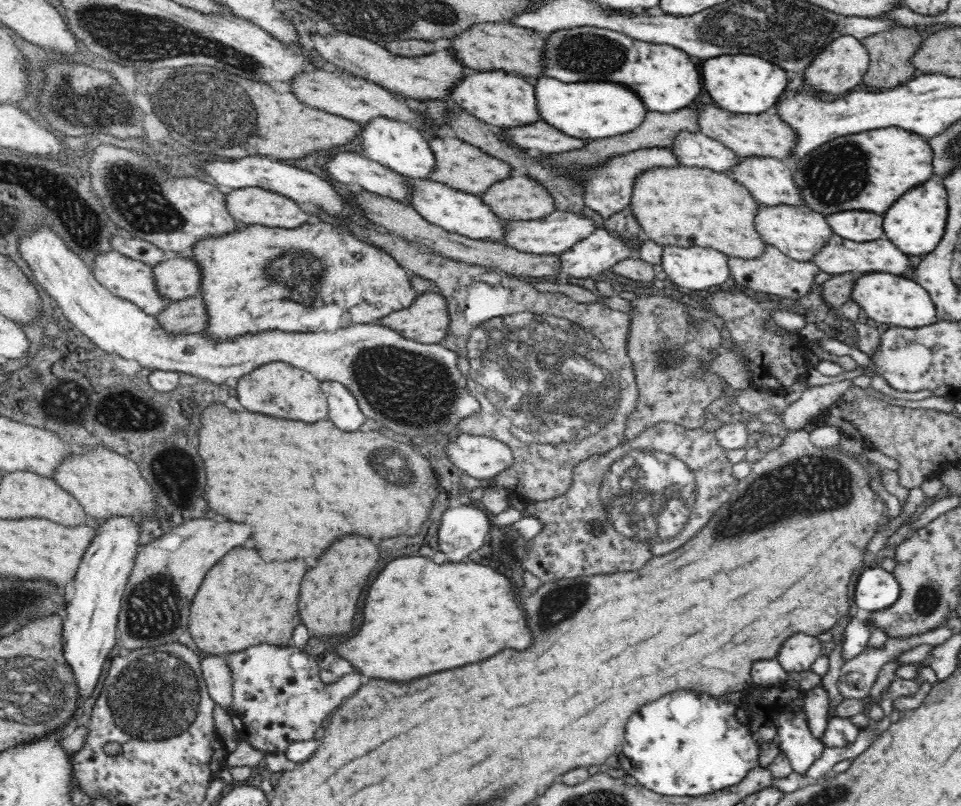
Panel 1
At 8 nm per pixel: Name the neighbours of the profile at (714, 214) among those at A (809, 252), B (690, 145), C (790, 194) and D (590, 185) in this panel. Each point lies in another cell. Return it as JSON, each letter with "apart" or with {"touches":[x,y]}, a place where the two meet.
{"A":{"touches":[756,229]},"B":{"touches":[705,168]},"C":{"touches":[744,186]},"D":{"touches":[646,172]}}

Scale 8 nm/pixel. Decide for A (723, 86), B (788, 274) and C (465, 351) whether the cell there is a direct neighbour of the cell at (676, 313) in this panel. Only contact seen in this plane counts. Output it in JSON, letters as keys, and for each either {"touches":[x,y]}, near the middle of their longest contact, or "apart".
{"A":"apart","B":"apart","C":{"touches":[634,378]}}

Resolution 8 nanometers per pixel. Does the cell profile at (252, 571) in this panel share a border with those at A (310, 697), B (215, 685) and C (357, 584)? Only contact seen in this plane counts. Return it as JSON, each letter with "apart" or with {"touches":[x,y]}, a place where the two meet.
{"A":{"touches":[254,645]},"B":{"touches":[212,654]},"C":{"touches":[299,596]}}

